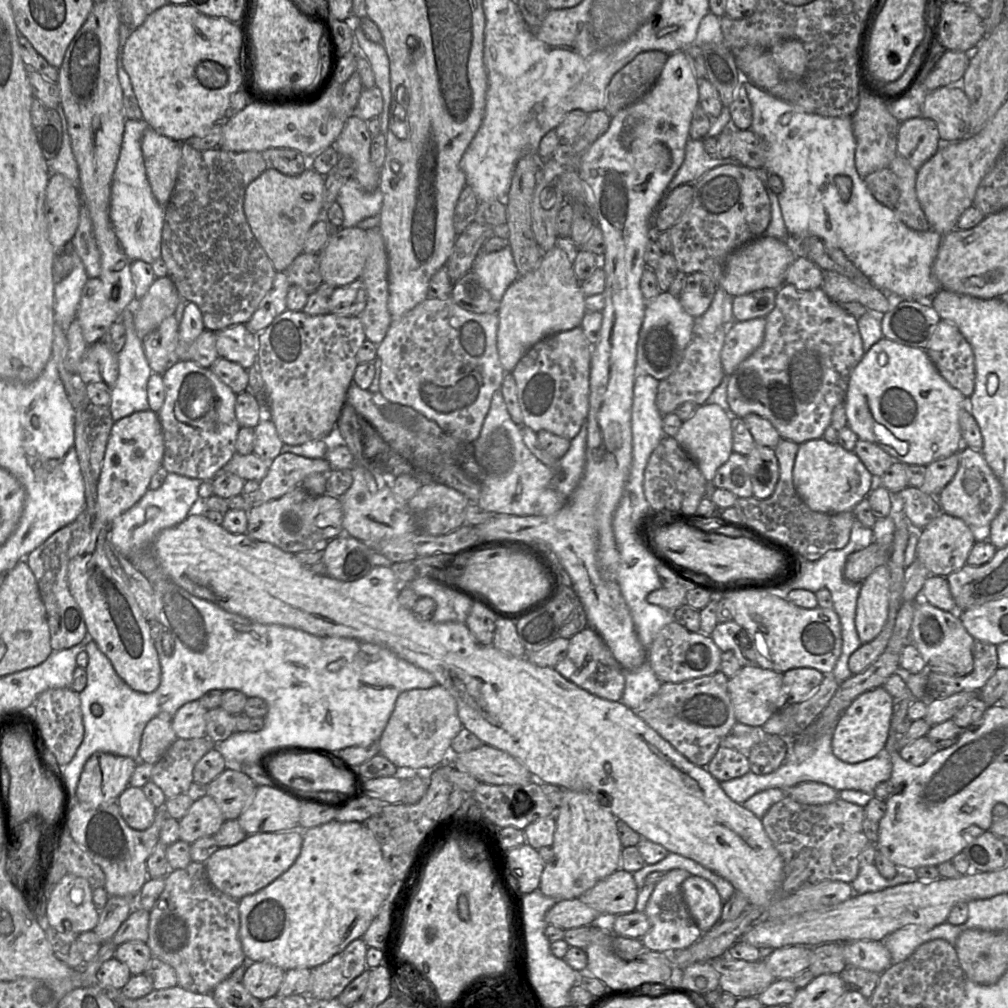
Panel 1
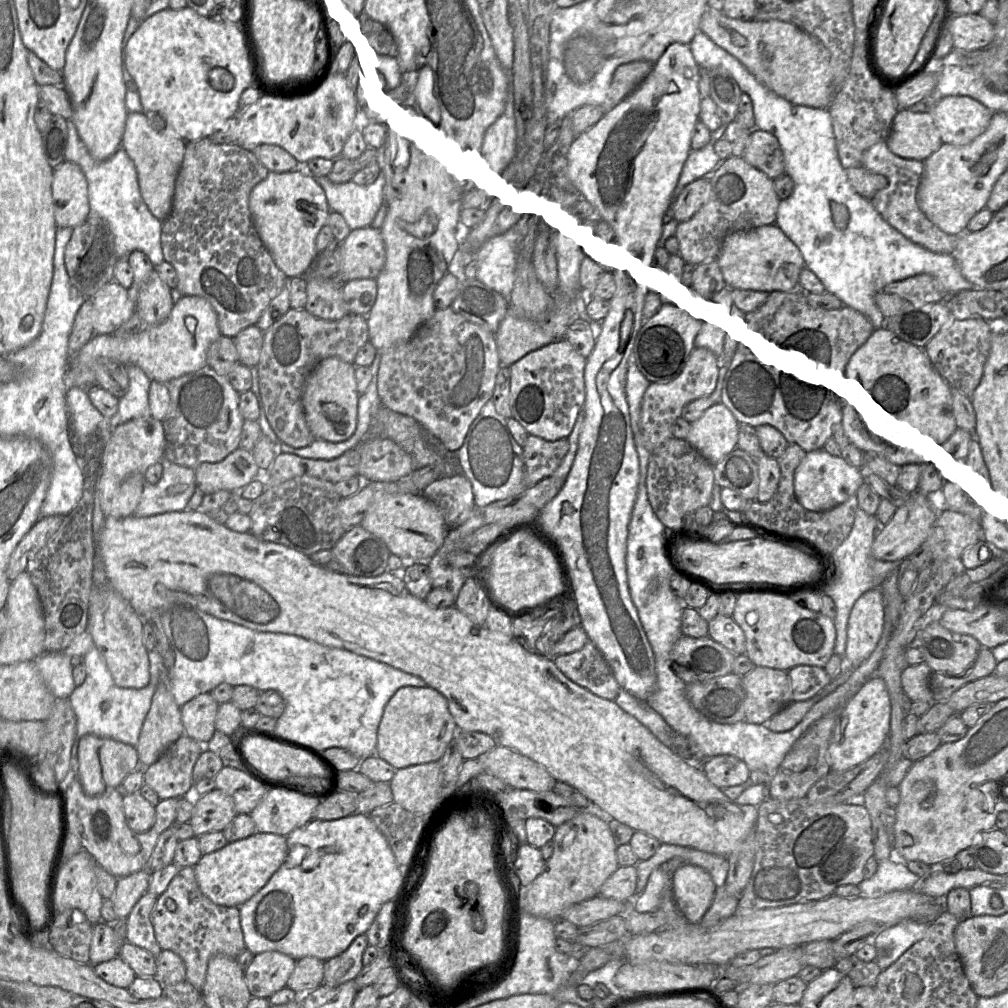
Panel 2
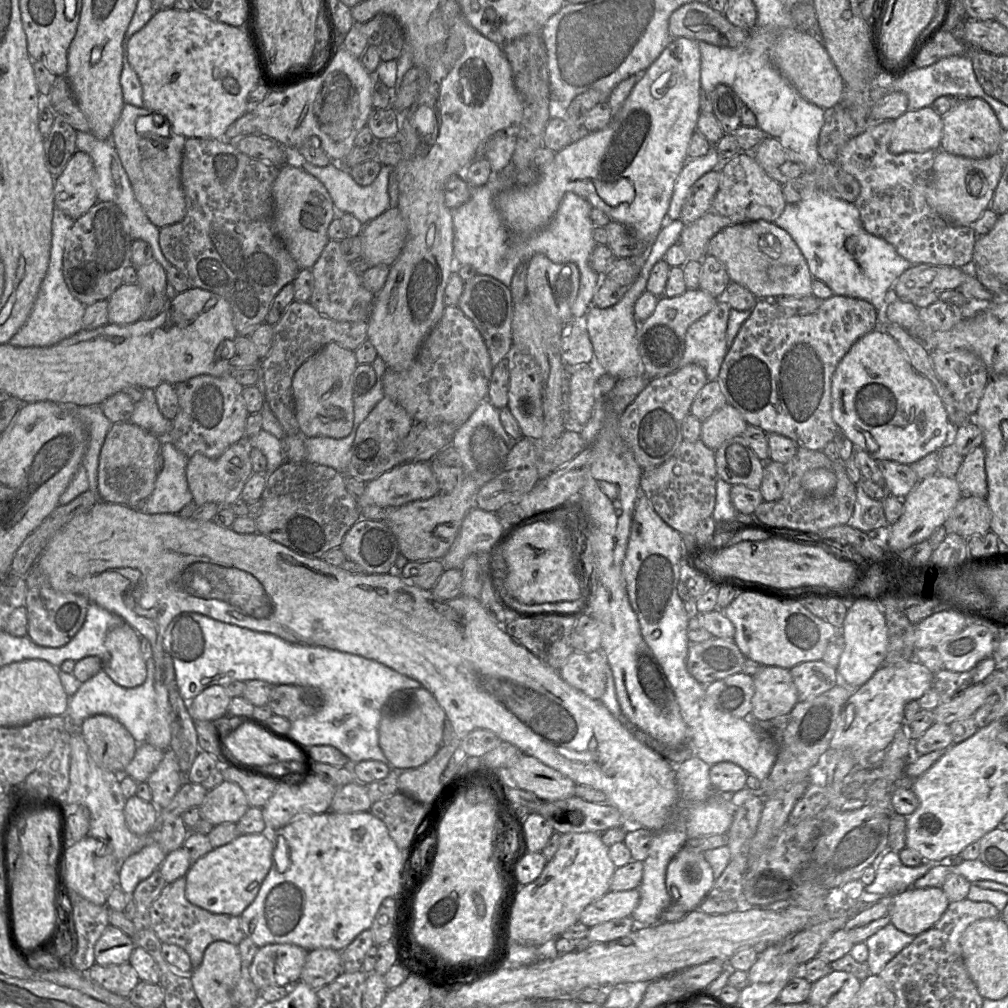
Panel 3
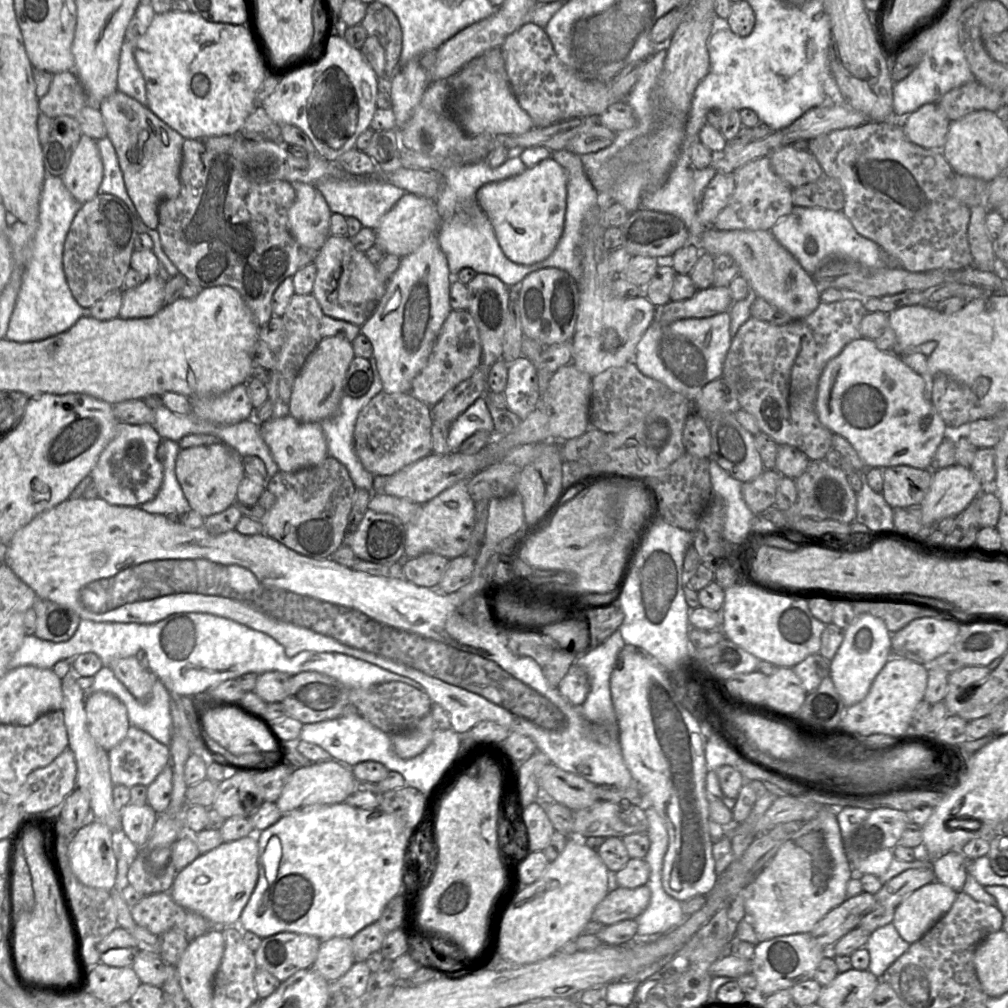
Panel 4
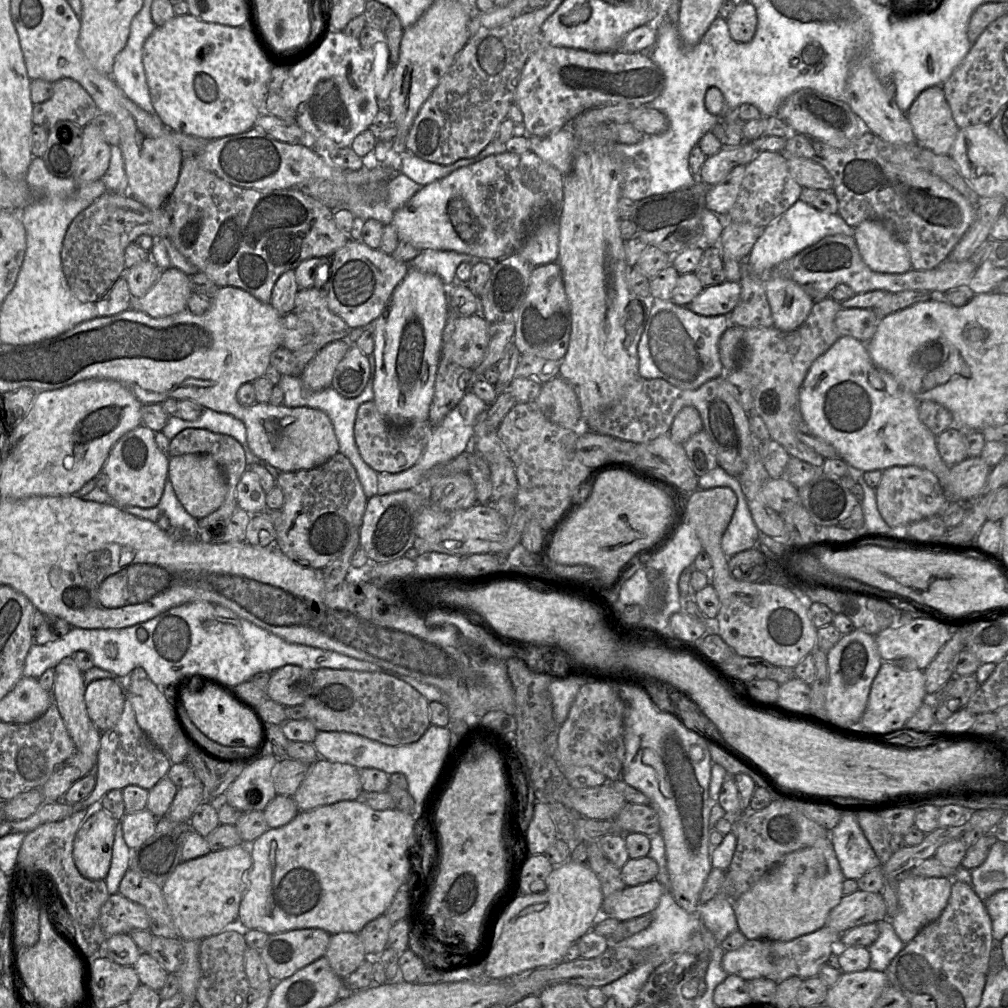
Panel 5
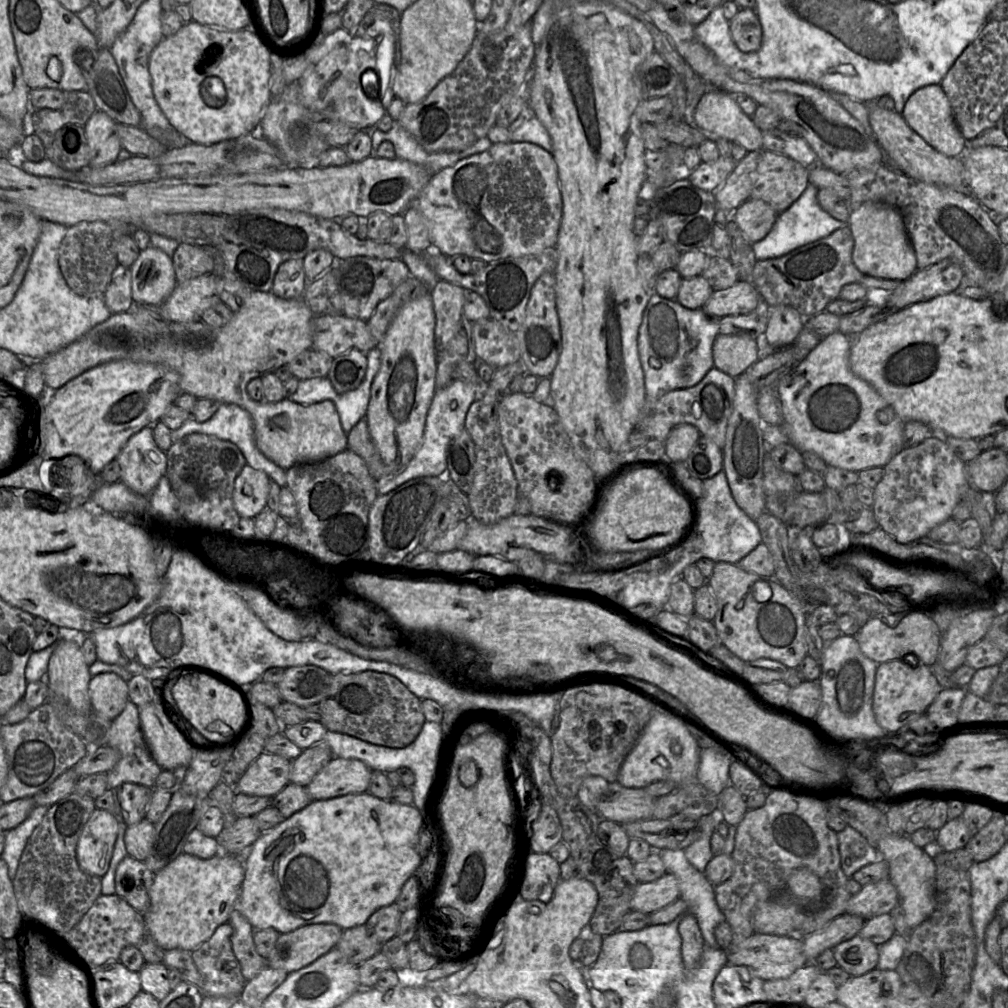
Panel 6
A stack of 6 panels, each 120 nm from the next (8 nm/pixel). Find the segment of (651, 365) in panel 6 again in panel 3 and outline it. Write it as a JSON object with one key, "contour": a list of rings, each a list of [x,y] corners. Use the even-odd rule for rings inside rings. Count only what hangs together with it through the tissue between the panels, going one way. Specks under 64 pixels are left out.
{"contour":[[[724,298],[706,315],[689,326],[680,367],[698,364],[704,368],[708,382],[718,378],[728,352],[726,333],[731,307]]]}

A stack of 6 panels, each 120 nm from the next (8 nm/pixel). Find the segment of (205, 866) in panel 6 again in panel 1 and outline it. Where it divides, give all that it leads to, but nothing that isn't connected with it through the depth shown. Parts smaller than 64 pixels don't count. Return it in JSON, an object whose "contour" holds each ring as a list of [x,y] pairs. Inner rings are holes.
{"contour":[[[298,825],[291,830],[251,834],[234,846],[219,848],[205,862],[211,884],[236,900],[260,891],[296,861],[301,851],[304,830],[307,829]]]}

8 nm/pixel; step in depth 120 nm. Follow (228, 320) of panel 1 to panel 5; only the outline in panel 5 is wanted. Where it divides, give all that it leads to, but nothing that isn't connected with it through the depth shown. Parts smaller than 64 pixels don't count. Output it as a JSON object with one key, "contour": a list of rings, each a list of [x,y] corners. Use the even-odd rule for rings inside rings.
{"contour":[[[185,154],[178,182],[163,204],[170,217],[168,238],[176,249],[219,287],[232,286],[270,303],[278,278],[311,258],[326,258],[350,239],[336,224],[334,211],[303,188],[255,190],[234,186],[201,165],[196,154]]]}

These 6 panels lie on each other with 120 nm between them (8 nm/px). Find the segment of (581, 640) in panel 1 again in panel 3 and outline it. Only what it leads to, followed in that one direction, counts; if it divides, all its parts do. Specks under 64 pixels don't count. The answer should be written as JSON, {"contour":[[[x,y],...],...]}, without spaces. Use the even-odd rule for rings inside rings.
{"contour":[[[599,650],[591,653],[573,652],[558,673],[570,686],[594,700],[600,700],[611,669],[606,655]]]}

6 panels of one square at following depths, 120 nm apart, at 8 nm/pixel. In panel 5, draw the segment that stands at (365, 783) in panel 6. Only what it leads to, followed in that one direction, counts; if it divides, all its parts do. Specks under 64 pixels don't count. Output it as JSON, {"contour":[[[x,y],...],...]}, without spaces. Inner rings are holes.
{"contour":[[[318,757],[310,764],[305,778],[291,797],[300,811],[308,811],[339,801],[355,800],[362,790],[357,767]]]}

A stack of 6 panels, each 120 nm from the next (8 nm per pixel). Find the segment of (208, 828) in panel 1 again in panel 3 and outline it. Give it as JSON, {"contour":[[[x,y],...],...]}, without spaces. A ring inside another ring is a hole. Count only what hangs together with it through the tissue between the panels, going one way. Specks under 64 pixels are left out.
{"contour":[[[223,781],[215,788],[207,791],[199,808],[201,819],[205,819],[216,826],[221,823],[237,823],[250,806],[239,785]]]}

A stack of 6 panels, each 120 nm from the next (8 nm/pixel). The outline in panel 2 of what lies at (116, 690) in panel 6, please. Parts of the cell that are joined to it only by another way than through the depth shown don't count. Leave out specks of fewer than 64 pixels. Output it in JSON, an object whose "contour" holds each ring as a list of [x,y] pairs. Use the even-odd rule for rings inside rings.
{"contour":[[[93,734],[80,738],[78,747],[78,778],[88,796],[100,796],[108,790],[119,788],[125,778],[140,767],[137,749],[134,746]]]}

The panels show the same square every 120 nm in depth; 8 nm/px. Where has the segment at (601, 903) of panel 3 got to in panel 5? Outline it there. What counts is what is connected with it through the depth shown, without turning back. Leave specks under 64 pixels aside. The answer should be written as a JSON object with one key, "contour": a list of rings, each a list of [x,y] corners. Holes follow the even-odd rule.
{"contour":[[[656,879],[636,886],[626,886],[614,904],[611,915],[604,916],[624,922],[652,913],[657,908],[662,894],[663,887]]]}

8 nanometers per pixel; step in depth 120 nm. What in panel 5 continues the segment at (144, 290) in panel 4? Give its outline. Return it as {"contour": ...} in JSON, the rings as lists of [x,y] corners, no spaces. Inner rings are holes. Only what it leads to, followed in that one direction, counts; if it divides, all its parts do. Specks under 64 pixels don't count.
{"contour":[[[170,266],[143,297],[132,297],[131,309],[153,318],[167,317],[186,310],[192,292],[190,276]]]}

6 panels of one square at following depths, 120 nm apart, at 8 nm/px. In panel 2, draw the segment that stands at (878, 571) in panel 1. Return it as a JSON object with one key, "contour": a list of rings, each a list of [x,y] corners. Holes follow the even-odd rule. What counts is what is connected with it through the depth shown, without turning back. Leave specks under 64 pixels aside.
{"contour":[[[880,587],[864,592],[854,603],[847,626],[844,658],[854,667],[876,648],[885,622],[885,601]]]}

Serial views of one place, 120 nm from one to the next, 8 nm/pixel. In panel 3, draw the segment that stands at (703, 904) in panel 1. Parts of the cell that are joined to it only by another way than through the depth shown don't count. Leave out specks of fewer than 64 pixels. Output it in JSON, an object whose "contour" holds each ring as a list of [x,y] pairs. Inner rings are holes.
{"contour":[[[683,846],[666,868],[665,885],[672,903],[683,907],[688,913],[697,909],[714,885],[715,878],[702,852]]]}

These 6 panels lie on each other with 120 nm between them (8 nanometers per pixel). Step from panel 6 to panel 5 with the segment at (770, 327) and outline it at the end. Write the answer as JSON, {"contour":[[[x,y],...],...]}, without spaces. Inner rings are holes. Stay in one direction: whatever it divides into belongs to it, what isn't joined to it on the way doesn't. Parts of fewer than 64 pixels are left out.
{"contour":[[[773,277],[764,281],[770,304],[773,327],[789,332],[800,327],[808,317],[815,302],[796,282]]]}

